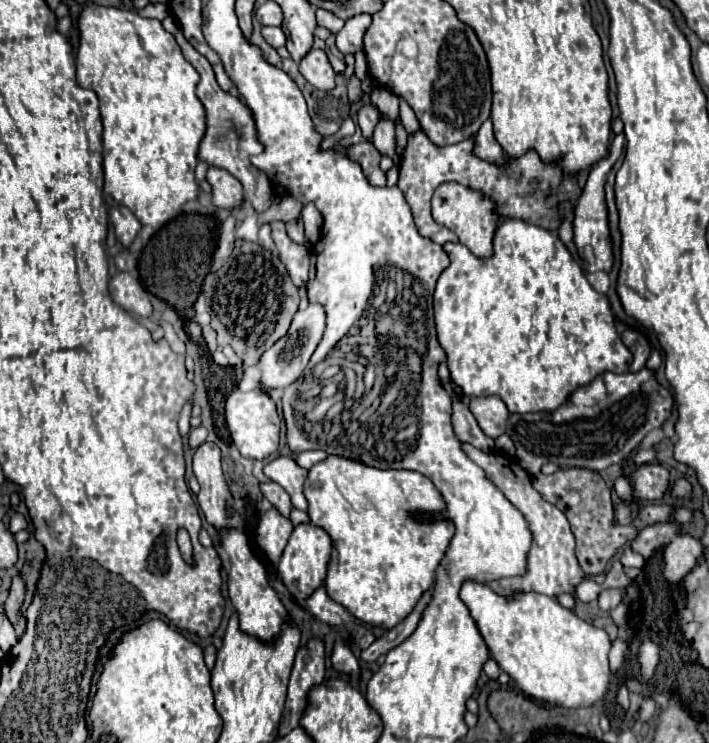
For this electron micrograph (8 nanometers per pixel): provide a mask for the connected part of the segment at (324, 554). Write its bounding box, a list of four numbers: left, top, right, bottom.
[278,524,333,602]

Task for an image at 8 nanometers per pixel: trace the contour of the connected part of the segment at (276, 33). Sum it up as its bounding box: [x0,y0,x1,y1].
[262,26,286,48]

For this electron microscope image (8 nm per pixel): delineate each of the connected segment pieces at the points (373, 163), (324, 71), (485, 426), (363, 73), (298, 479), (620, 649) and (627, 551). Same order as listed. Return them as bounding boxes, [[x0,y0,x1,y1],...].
[[346,140,386,186],[300,50,336,90],[470,396,510,438],[354,52,369,81],[264,456,308,510],[609,638,628,675],[620,548,644,568]]

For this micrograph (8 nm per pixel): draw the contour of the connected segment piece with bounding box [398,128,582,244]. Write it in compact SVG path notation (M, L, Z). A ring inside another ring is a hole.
M422 128L408 136L408 144L400 162L398 188L404 192L404 198L408 200L418 232L434 242L444 242L444 244L458 242L458 236L454 232L448 232L448 228L440 226L438 222L434 222L430 214L430 198L434 190L444 182L458 182L472 190L478 190L480 194L484 194L496 204L496 214L500 218L508 218L508 216L520 218L548 230L558 230L564 220L564 214L560 212L558 206L564 202L574 204L582 194L582 188L578 186L574 172L566 174L558 162L548 162L548 164L542 162L534 150L528 150L520 158L506 156L504 166L490 164L488 160L478 158L472 150L474 150L474 136L452 146L432 144Z

